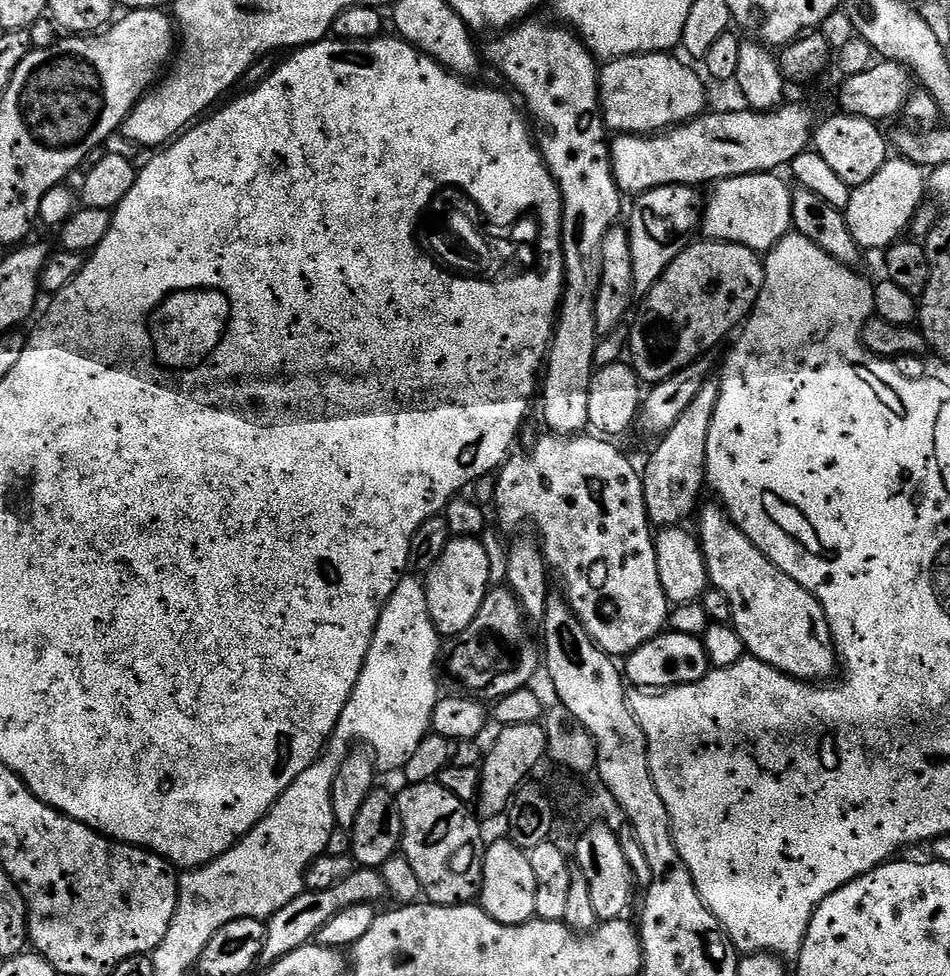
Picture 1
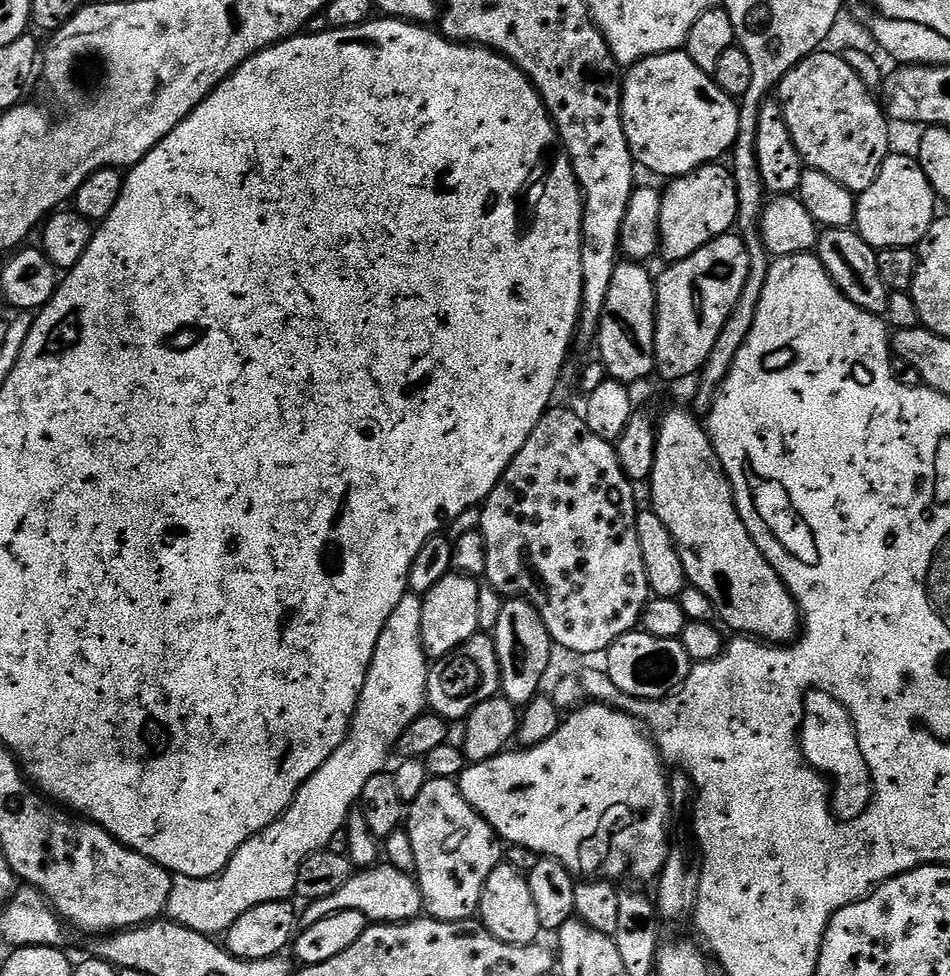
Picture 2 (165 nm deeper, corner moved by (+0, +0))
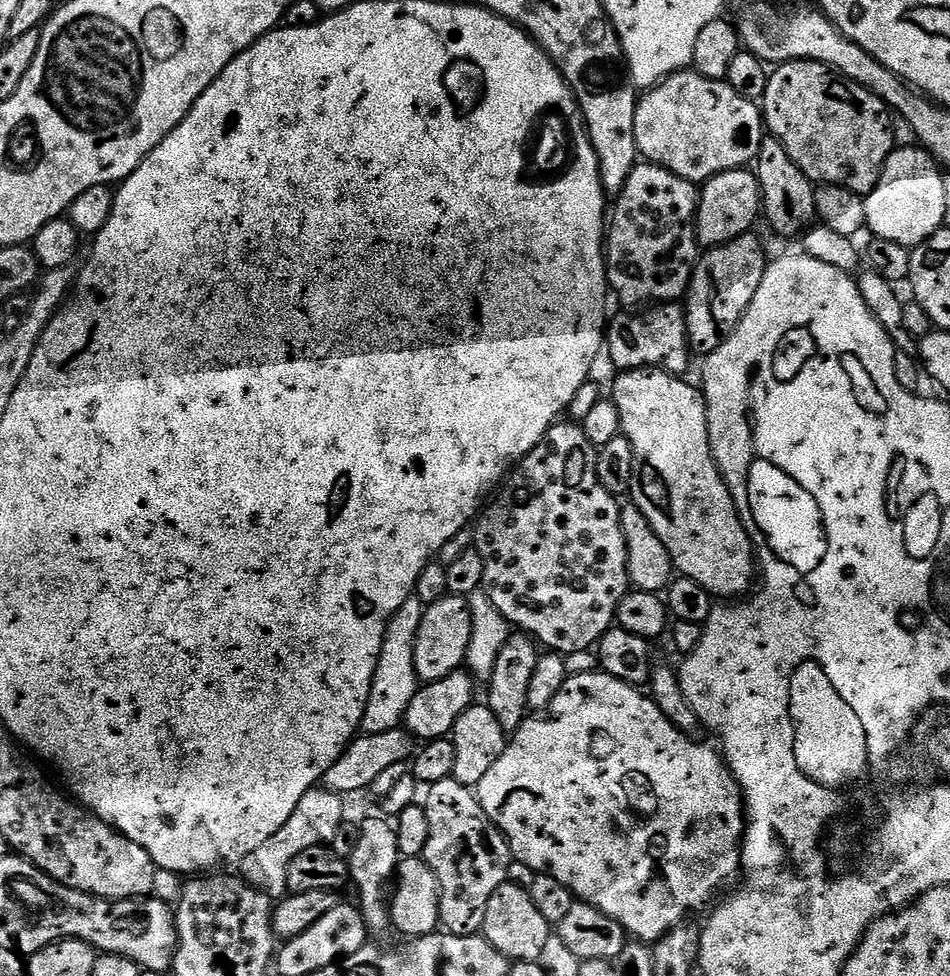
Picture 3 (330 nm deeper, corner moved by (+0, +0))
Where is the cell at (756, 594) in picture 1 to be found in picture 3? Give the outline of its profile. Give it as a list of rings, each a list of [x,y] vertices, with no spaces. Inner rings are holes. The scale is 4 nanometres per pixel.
[[[633,368],[621,371],[617,376],[620,377],[612,384],[610,399],[618,410],[621,433],[630,442],[632,453],[634,454],[634,478],[632,479],[632,491],[630,493],[631,503],[636,504],[638,510],[642,510],[642,514],[646,514],[646,522],[650,522],[654,534],[658,534],[658,538],[662,538],[662,542],[672,559],[672,567],[680,576],[685,576],[694,582],[698,582],[698,586],[702,586],[714,598],[742,595],[752,584],[754,549],[752,539],[749,538],[748,531],[744,529],[744,524],[740,520],[740,512],[736,509],[736,503],[732,497],[732,492],[728,488],[728,483],[724,481],[724,475],[720,472],[720,467],[717,466],[716,460],[712,457],[712,447],[708,444],[710,442],[708,415],[706,414],[706,406],[704,405],[701,389],[697,385],[695,388],[694,385],[687,384],[687,379],[671,376],[669,372],[662,372],[658,368]]]

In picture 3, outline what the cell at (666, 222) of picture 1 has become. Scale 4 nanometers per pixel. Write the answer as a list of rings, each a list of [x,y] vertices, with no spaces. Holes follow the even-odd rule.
[[[744,168],[712,177],[699,189],[700,204],[696,208],[696,238],[705,249],[718,248],[739,236],[747,236],[762,216],[760,184],[756,173]]]

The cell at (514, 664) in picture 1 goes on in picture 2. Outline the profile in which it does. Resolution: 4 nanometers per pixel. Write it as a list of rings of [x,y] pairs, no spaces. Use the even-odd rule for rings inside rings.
[[[477,634],[447,659],[435,661],[428,669],[427,707],[445,722],[463,721],[482,702],[500,692],[500,667],[496,642],[491,635]]]

